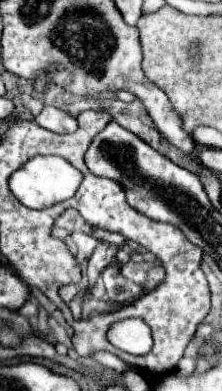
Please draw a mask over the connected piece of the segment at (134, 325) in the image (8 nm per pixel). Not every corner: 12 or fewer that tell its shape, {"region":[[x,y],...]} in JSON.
{"region":[[125,319],[109,329],[114,346],[145,355],[153,347],[151,329],[141,319]]}

